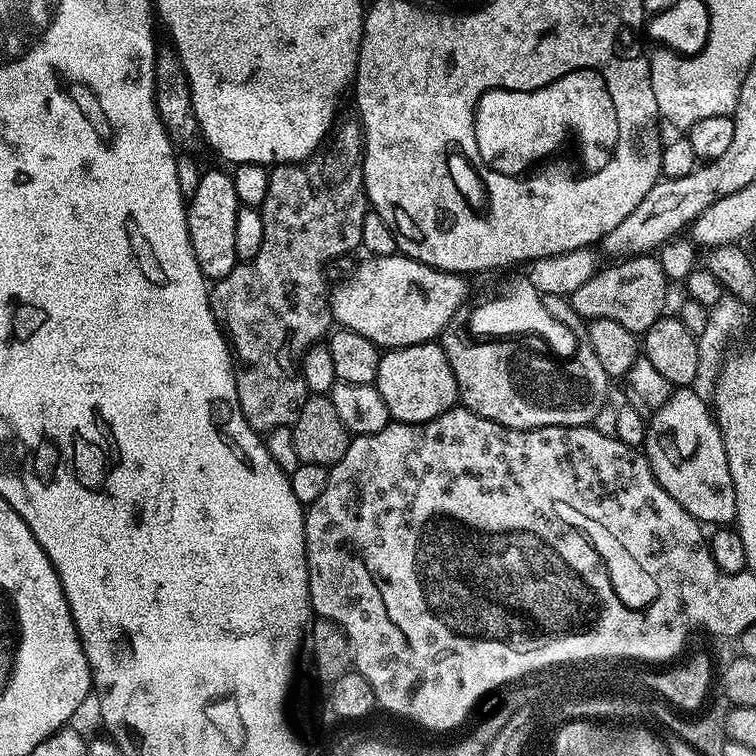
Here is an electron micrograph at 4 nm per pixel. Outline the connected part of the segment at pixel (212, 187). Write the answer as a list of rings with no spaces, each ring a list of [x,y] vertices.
[[[205,171],[198,182],[198,190],[194,190],[187,201],[190,246],[194,250],[194,258],[198,258],[198,266],[205,280],[209,282],[226,278],[226,274],[236,268],[234,222],[241,206],[238,194],[234,194],[234,182],[227,171]]]

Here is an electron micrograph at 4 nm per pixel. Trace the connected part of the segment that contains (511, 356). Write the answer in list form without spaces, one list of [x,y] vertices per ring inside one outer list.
[[[453,322],[444,327],[438,343],[444,349],[454,370],[454,382],[458,382],[459,403],[474,414],[490,422],[498,422],[507,428],[545,428],[546,426],[566,426],[582,428],[591,425],[597,413],[605,407],[604,395],[608,392],[610,378],[598,363],[598,354],[590,346],[587,338],[581,339],[576,353],[571,359],[560,359],[548,348],[546,342],[535,335],[505,336],[484,338],[479,342],[459,336],[459,323]]]

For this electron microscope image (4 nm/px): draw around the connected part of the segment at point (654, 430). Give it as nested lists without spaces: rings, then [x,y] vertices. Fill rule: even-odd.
[[[680,386],[673,391],[661,408],[652,413],[644,429],[644,443],[642,451],[652,468],[654,478],[686,510],[699,520],[701,525],[728,526],[736,518],[736,495],[734,494],[734,482],[730,478],[730,466],[726,458],[726,446],[724,436],[720,432],[720,426],[716,423],[716,417],[709,401],[704,400],[696,393],[692,386]]]

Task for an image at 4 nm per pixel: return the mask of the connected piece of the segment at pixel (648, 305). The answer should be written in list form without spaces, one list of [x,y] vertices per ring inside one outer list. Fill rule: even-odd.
[[[655,255],[630,256],[612,262],[609,268],[596,270],[588,281],[574,290],[570,302],[573,310],[584,316],[585,321],[610,318],[610,322],[618,322],[626,326],[626,330],[643,334],[665,315],[668,287],[668,276]]]

